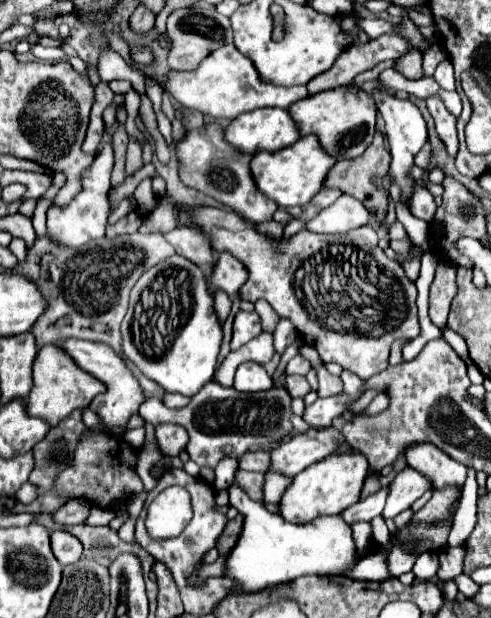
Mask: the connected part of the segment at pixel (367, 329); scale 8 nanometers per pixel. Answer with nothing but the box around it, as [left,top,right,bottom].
[189,208,419,380]

